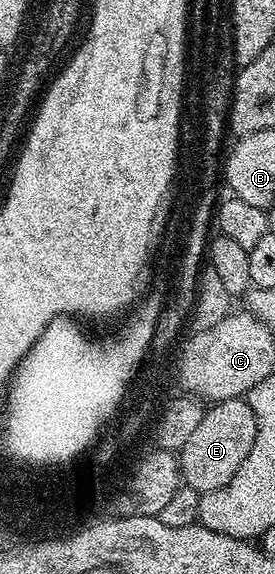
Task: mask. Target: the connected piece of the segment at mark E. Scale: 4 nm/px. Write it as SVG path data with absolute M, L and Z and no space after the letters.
M247 398L227 399L213 403L205 410L194 437L186 441L184 450L179 452L178 460L183 482L201 493L217 491L225 487L238 473L242 461L250 453L256 436L256 418L250 409Z

